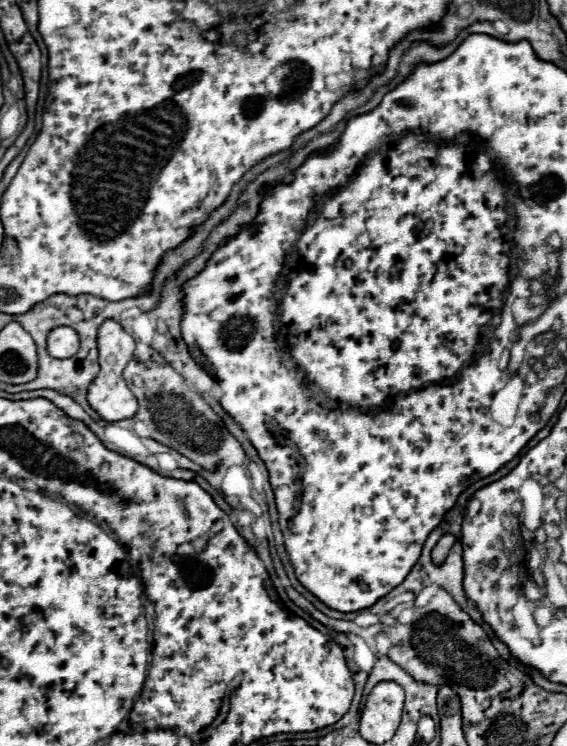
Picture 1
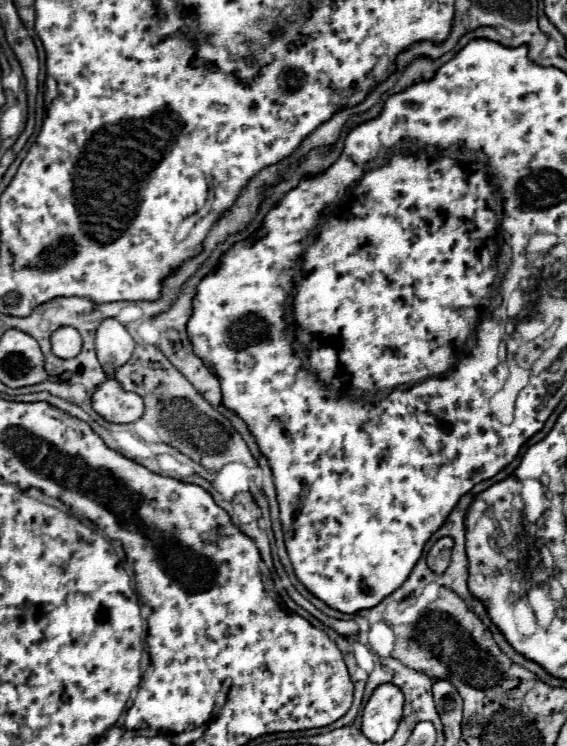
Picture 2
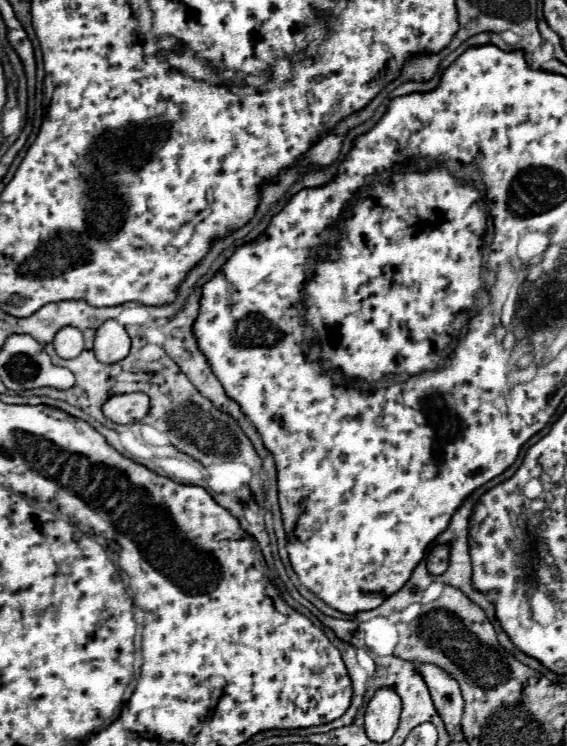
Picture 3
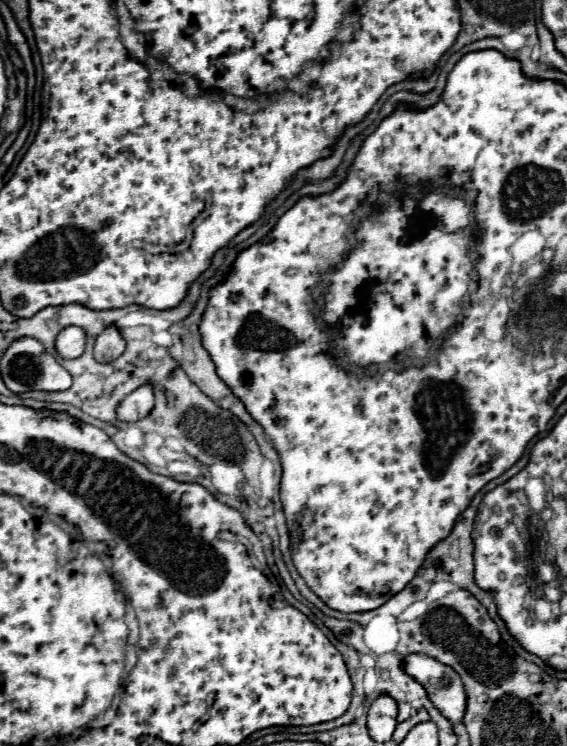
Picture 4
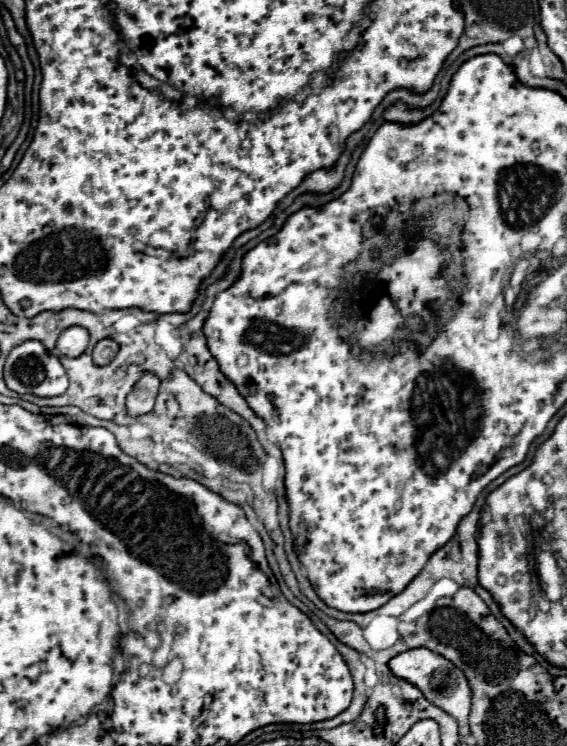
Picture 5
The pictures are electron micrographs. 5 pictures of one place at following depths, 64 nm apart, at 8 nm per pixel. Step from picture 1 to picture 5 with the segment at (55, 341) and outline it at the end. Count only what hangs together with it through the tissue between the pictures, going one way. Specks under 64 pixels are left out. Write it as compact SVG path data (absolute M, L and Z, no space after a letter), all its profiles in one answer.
M70 326L60 334L56 342L56 352L60 356L76 358L86 350L86 346L88 346L88 330L82 326Z

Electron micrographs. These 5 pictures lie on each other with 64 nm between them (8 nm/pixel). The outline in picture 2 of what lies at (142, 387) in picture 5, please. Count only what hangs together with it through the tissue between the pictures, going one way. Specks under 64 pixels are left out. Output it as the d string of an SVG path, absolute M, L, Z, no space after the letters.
M108 380L98 386L94 394L94 410L108 422L136 422L144 414L144 400L132 392L122 390L116 380Z

